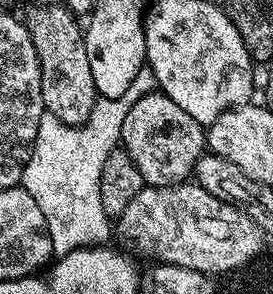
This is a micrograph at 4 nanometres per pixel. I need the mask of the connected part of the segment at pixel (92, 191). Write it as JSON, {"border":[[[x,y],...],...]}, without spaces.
{"border":[[[142,67],[122,97],[116,101],[98,100],[86,124],[78,127],[65,125],[48,115],[41,118],[20,184],[31,195],[31,199],[39,203],[39,211],[43,211],[43,219],[47,219],[47,231],[57,257],[65,257],[76,249],[104,246],[109,233],[111,237],[111,219],[103,211],[103,199],[99,195],[103,159],[107,159],[107,155],[118,148],[123,119],[129,108],[143,95],[154,92],[154,89],[152,69]]]}

